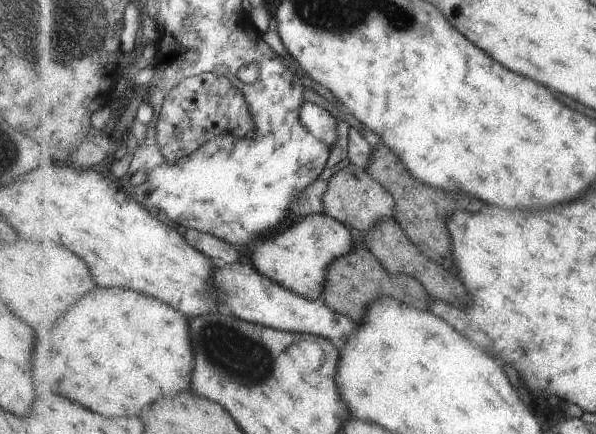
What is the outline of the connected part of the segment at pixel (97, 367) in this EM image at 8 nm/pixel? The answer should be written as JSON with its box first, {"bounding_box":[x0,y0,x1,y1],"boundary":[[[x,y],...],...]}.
{"bounding_box":[32,288,194,418],"boundary":[[[96,288],[88,296],[80,298],[80,302],[72,310],[68,310],[68,314],[64,318],[60,318],[60,322],[56,322],[56,326],[52,328],[52,334],[48,330],[36,332],[36,342],[34,342],[36,354],[32,354],[32,378],[36,378],[36,390],[56,390],[56,394],[64,394],[64,398],[80,402],[82,406],[88,406],[90,410],[96,410],[98,414],[104,414],[104,416],[110,416],[110,418],[140,416],[140,412],[146,406],[150,406],[154,400],[164,398],[168,394],[174,396],[176,392],[182,392],[190,386],[192,372],[194,372],[194,352],[190,348],[188,320],[187,315],[180,312],[176,307],[163,300],[156,300],[152,295],[129,288]]]}

